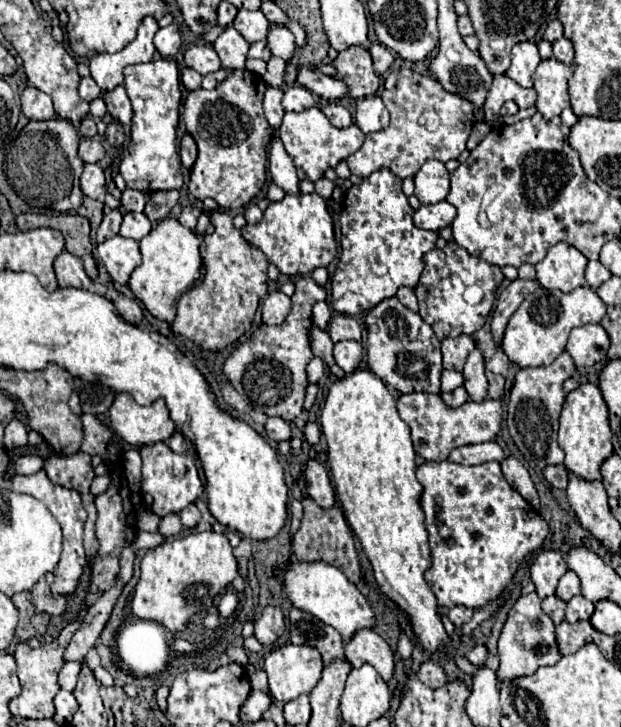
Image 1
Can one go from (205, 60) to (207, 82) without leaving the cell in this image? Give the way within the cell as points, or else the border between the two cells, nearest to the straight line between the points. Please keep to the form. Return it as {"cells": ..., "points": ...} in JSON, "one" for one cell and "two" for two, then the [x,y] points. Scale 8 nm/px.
{"cells":"two","points":[[203,77],[206,74],[211,74],[212,72],[219,72],[221,67]]}

